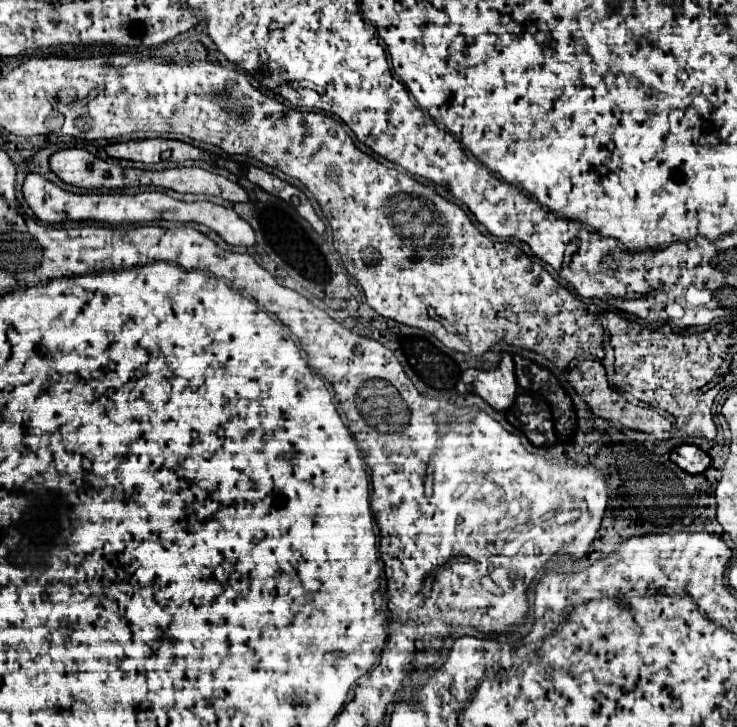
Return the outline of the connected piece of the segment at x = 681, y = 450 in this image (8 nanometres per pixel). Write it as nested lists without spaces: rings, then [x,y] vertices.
[[[679,444],[671,450],[671,460],[687,470],[689,474],[701,474],[709,464],[711,464],[711,458],[707,452],[703,452],[699,446],[695,444]]]

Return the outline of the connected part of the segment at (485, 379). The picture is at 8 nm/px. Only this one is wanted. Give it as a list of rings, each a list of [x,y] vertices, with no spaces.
[[[501,352],[499,364],[491,370],[481,370],[481,368],[465,370],[459,378],[457,390],[459,392],[473,390],[495,410],[507,410],[509,406],[513,406],[517,396],[517,380],[511,354]]]

